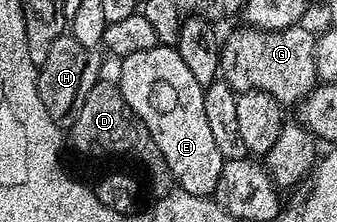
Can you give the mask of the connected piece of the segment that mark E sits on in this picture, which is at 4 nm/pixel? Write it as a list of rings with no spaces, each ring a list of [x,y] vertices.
[[[172,45],[148,47],[148,51],[136,51],[121,58],[122,70],[116,76],[116,84],[124,95],[128,107],[148,127],[148,135],[156,139],[160,155],[168,162],[174,184],[181,192],[197,197],[210,197],[216,191],[224,159],[208,127],[204,116],[203,85],[196,83],[192,71],[180,59],[177,48]]]

